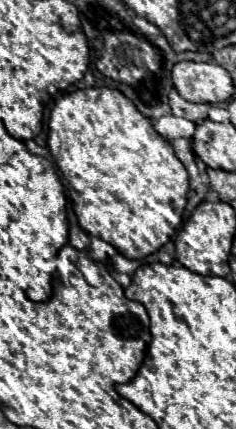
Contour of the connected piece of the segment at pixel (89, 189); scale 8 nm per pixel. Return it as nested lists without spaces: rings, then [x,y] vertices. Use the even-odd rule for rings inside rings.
[[[89,87],[63,93],[49,115],[49,153],[67,179],[67,193],[85,233],[111,243],[127,259],[157,253],[181,227],[187,203],[189,175],[165,141],[131,99],[109,87]]]

